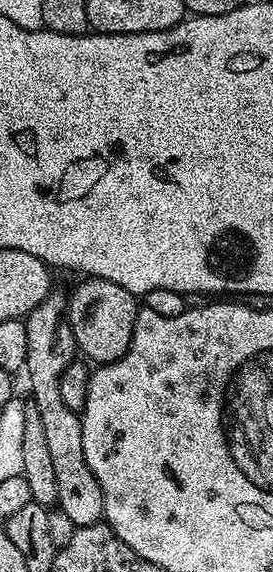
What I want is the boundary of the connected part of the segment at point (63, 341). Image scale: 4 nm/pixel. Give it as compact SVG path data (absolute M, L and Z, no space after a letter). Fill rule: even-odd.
M50 293L41 299L34 310L24 319L27 328L27 375L33 385L35 408L43 420L43 432L47 432L47 449L55 463L55 480L59 484L57 506L74 527L90 526L102 521L105 512L105 497L99 488L99 480L91 472L83 456L83 432L79 414L64 403L60 394L61 377L75 358L75 343L68 329L63 328L67 314L67 298L63 293Z

